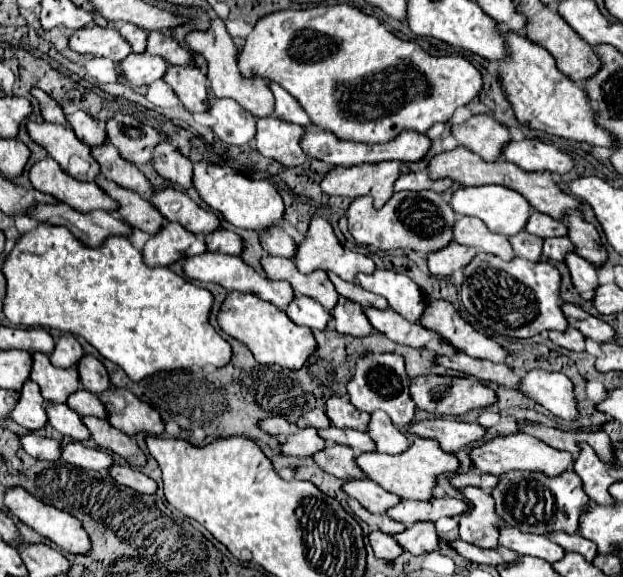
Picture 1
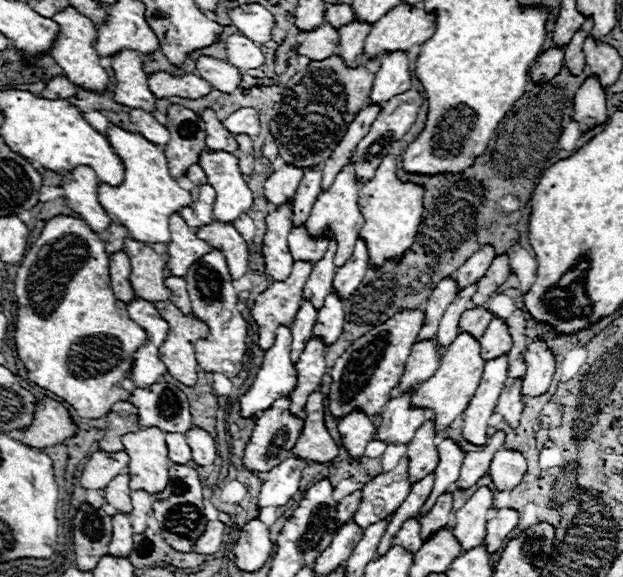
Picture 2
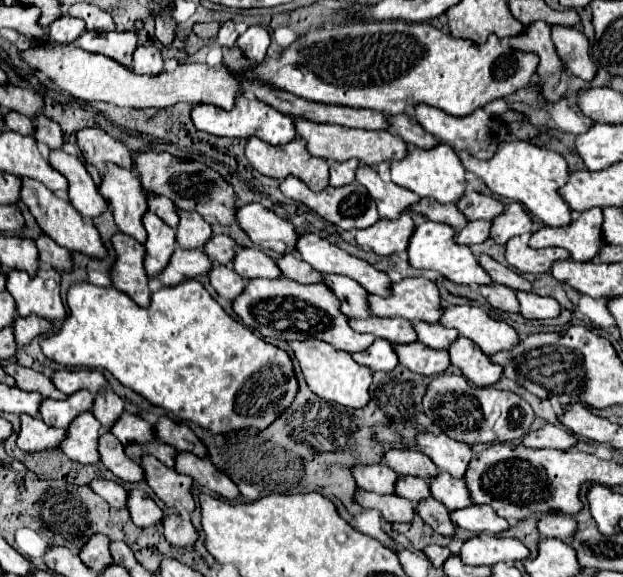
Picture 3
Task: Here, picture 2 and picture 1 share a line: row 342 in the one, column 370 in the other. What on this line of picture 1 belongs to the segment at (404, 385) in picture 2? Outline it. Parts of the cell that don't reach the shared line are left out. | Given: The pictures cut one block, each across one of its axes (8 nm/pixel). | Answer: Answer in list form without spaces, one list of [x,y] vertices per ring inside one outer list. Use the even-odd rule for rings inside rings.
[[[378,410],[370,414],[368,434],[374,440],[376,450],[384,452],[384,454],[400,454],[402,450],[406,450],[406,446],[410,446],[410,440],[406,438],[406,434],[402,430],[398,430],[390,422],[390,418],[386,418],[386,414],[382,414]]]

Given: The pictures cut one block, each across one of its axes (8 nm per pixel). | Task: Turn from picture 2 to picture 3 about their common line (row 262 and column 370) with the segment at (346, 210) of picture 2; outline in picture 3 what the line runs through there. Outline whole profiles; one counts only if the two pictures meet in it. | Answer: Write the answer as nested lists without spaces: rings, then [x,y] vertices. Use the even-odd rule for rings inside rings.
[[[254,278],[248,280],[242,294],[232,300],[232,308],[244,326],[254,332],[258,330],[258,334],[266,338],[286,342],[318,338],[344,352],[362,352],[374,342],[372,334],[358,334],[350,328],[348,318],[338,310],[338,298],[334,298],[324,284],[300,284],[288,278]]]

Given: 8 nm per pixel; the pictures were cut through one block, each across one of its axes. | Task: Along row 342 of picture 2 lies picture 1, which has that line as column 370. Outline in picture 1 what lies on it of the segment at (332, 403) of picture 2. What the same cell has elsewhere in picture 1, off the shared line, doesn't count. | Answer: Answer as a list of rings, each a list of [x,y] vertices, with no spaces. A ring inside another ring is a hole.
[[[370,352],[358,358],[356,364],[356,374],[348,382],[348,394],[350,402],[364,412],[374,412],[374,410],[384,410],[394,426],[406,426],[414,418],[414,402],[408,394],[410,378],[404,370],[404,358],[400,354],[392,352]]]

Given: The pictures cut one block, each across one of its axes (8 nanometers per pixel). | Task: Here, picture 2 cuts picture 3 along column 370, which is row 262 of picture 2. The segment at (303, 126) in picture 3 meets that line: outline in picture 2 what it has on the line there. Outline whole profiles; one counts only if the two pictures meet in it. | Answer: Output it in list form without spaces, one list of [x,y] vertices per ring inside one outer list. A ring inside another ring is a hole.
[[[132,238],[124,242],[124,252],[132,262],[130,284],[134,294],[148,302],[170,300],[172,292],[164,284],[166,262],[162,260],[162,256],[156,254],[148,244],[136,242]]]

